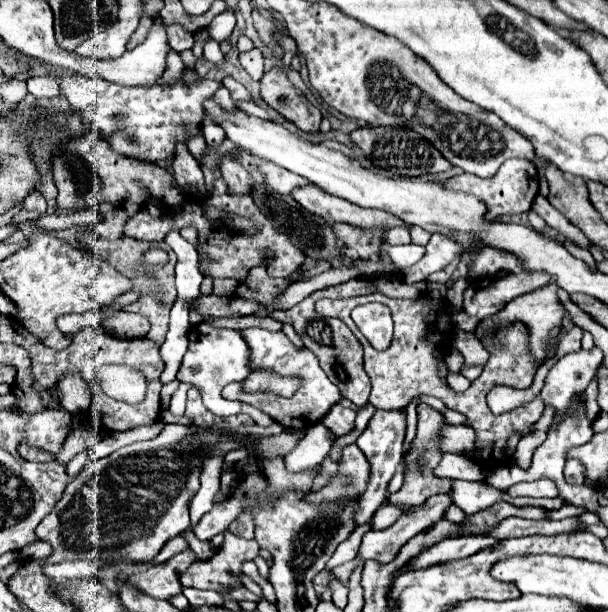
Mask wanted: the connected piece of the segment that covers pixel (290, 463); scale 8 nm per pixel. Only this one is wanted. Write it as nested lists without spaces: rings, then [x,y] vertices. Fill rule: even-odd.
[[[322,422],[312,424],[312,428],[306,430],[306,436],[300,440],[296,450],[284,458],[286,470],[300,472],[318,466],[324,460],[326,452],[330,450],[332,438],[336,438],[336,434],[330,428],[326,428]]]

